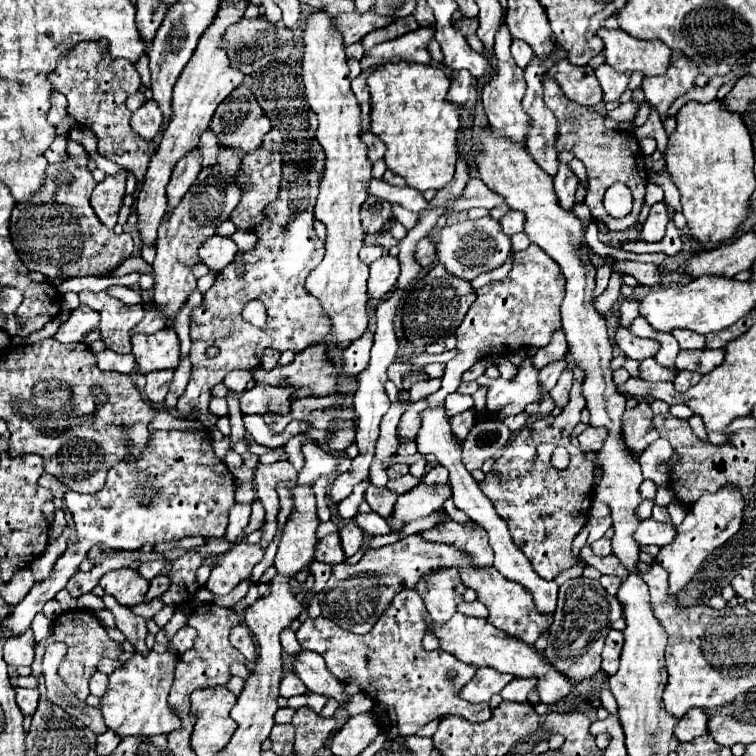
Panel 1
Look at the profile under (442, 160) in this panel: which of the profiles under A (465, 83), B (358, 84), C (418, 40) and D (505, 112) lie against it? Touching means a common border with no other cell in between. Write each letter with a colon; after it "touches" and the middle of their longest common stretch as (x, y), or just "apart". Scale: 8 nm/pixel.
A: touches (446, 96)
B: touches (369, 99)
C: touches (404, 61)
D: apart

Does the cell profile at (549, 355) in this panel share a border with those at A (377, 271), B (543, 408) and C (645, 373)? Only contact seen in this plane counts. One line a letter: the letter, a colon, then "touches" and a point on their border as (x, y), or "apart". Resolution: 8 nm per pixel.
A: apart
B: apart
C: apart

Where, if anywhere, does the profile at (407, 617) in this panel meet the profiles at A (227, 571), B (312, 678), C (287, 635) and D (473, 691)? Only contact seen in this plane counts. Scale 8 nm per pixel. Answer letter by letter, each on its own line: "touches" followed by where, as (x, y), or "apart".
A: apart
B: touches (326, 664)
C: touches (298, 641)
D: touches (465, 685)

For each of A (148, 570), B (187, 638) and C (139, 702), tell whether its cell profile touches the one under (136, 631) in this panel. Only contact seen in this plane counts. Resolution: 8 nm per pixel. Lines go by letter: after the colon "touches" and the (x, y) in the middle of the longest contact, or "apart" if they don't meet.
A: apart
B: apart
C: touches (142, 654)

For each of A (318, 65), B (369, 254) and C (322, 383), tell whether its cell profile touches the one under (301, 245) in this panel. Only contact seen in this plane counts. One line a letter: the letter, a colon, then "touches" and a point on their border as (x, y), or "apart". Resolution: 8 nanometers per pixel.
A: touches (315, 297)
B: apart
C: touches (310, 347)

